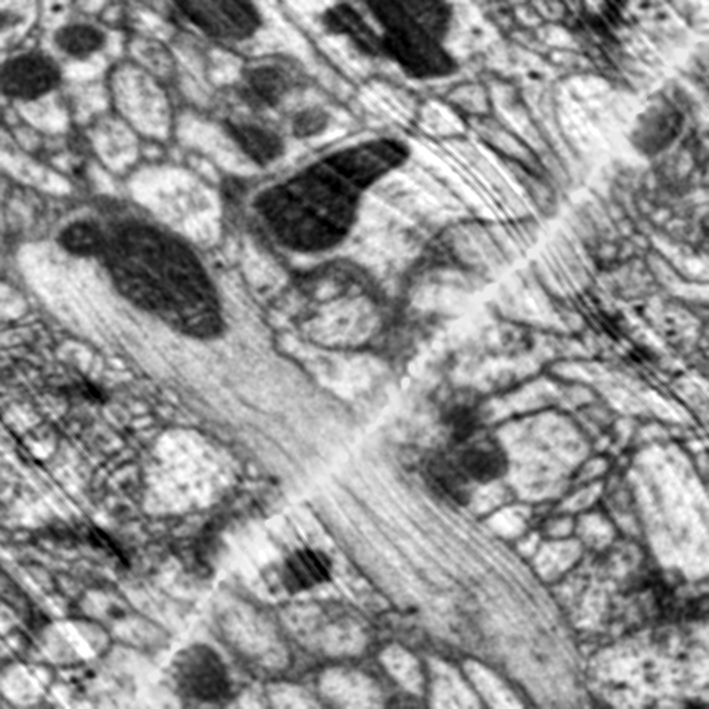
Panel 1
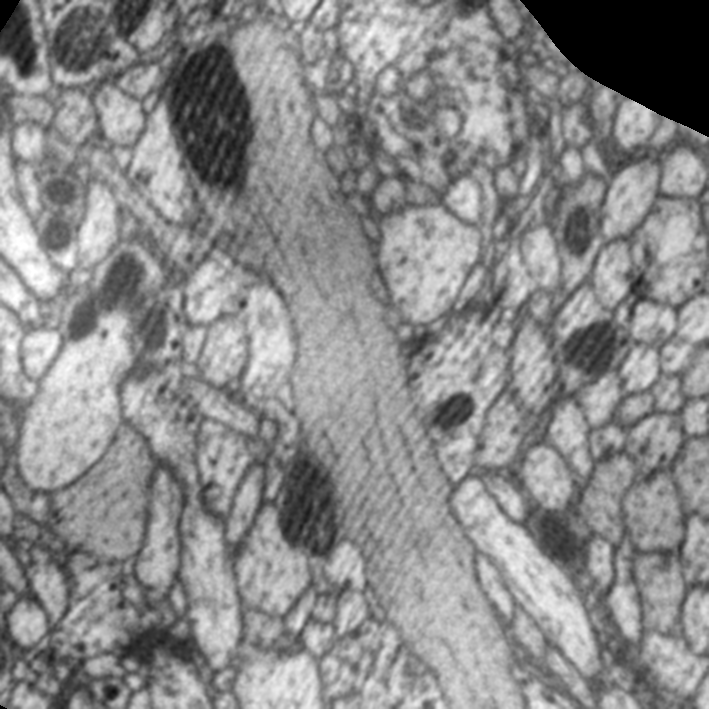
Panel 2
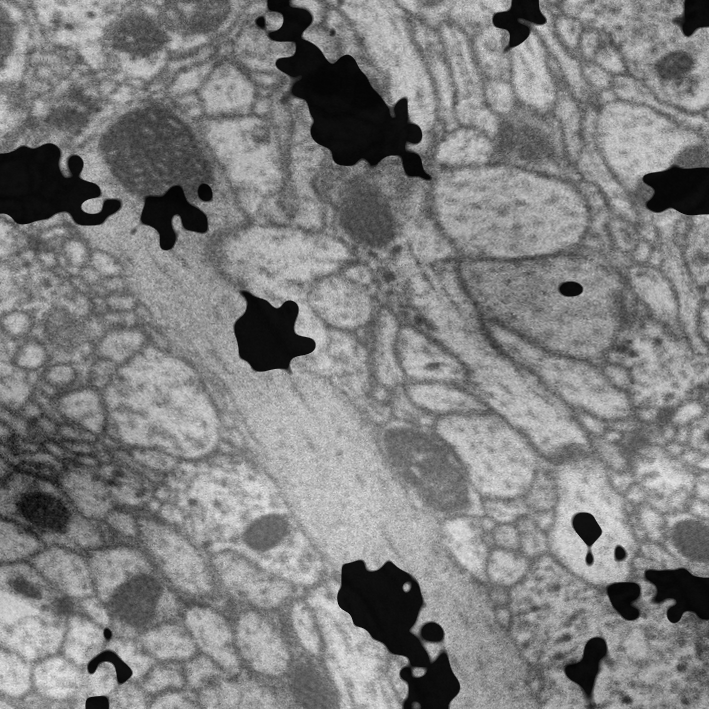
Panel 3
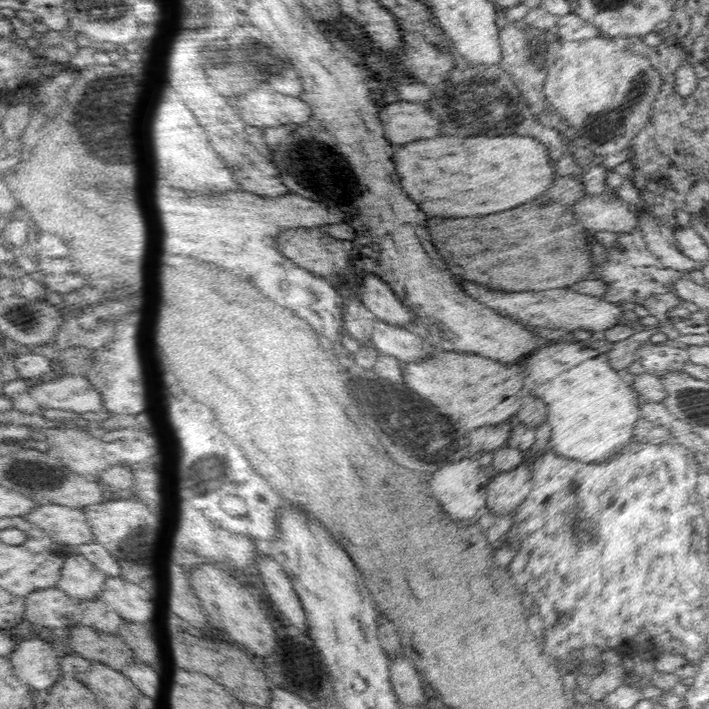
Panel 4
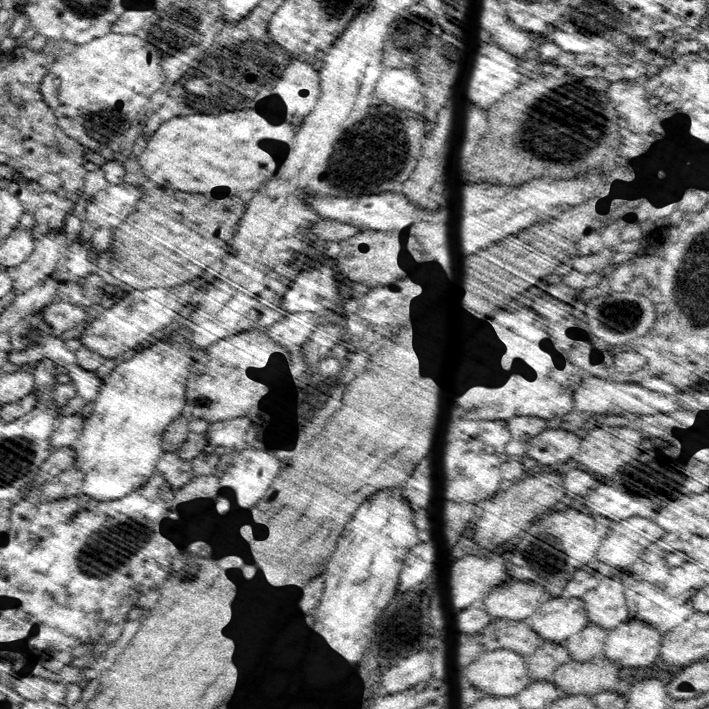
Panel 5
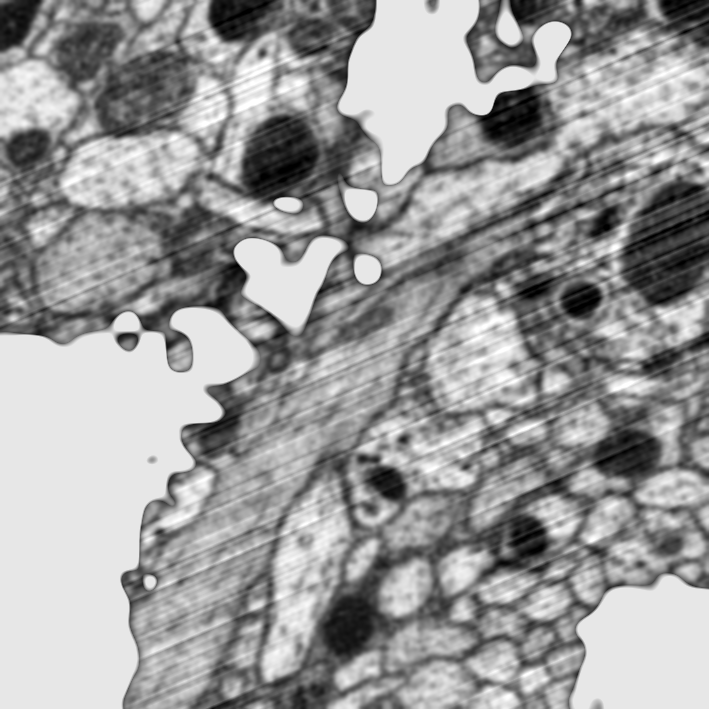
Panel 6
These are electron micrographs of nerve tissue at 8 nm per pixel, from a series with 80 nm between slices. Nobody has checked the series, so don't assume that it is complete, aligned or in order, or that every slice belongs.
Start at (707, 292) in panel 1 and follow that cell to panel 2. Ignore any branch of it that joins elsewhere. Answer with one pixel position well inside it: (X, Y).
(42, 573)

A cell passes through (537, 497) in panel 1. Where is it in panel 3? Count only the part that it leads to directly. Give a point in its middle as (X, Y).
(500, 464)

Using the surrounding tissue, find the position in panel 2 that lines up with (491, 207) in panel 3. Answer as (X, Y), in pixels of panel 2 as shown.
(71, 416)

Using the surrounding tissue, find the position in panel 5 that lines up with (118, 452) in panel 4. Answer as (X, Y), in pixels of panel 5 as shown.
(566, 458)

